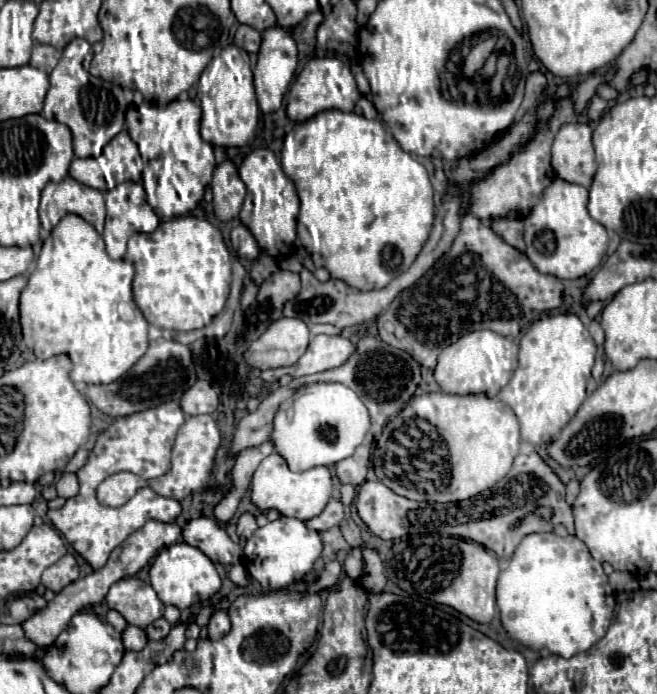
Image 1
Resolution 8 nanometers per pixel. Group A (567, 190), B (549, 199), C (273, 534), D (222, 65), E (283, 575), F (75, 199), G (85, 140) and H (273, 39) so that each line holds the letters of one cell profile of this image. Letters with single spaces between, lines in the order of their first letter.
A B
C E
D
F
G
H

